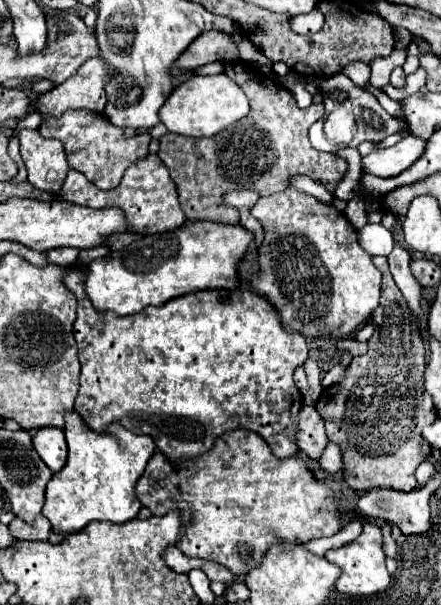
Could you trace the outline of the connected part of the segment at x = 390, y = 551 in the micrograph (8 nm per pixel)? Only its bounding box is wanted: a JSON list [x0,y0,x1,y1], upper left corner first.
[380,521,396,557]

